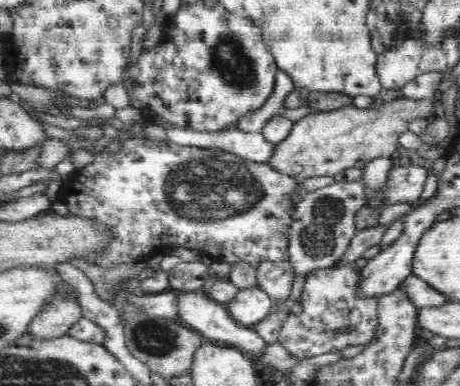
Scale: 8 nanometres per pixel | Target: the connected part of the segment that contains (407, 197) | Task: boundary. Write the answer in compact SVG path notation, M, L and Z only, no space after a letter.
M393 164L391 174L379 192L379 199L385 204L417 204L421 200L421 192L427 182L427 169L415 164L402 166Z

